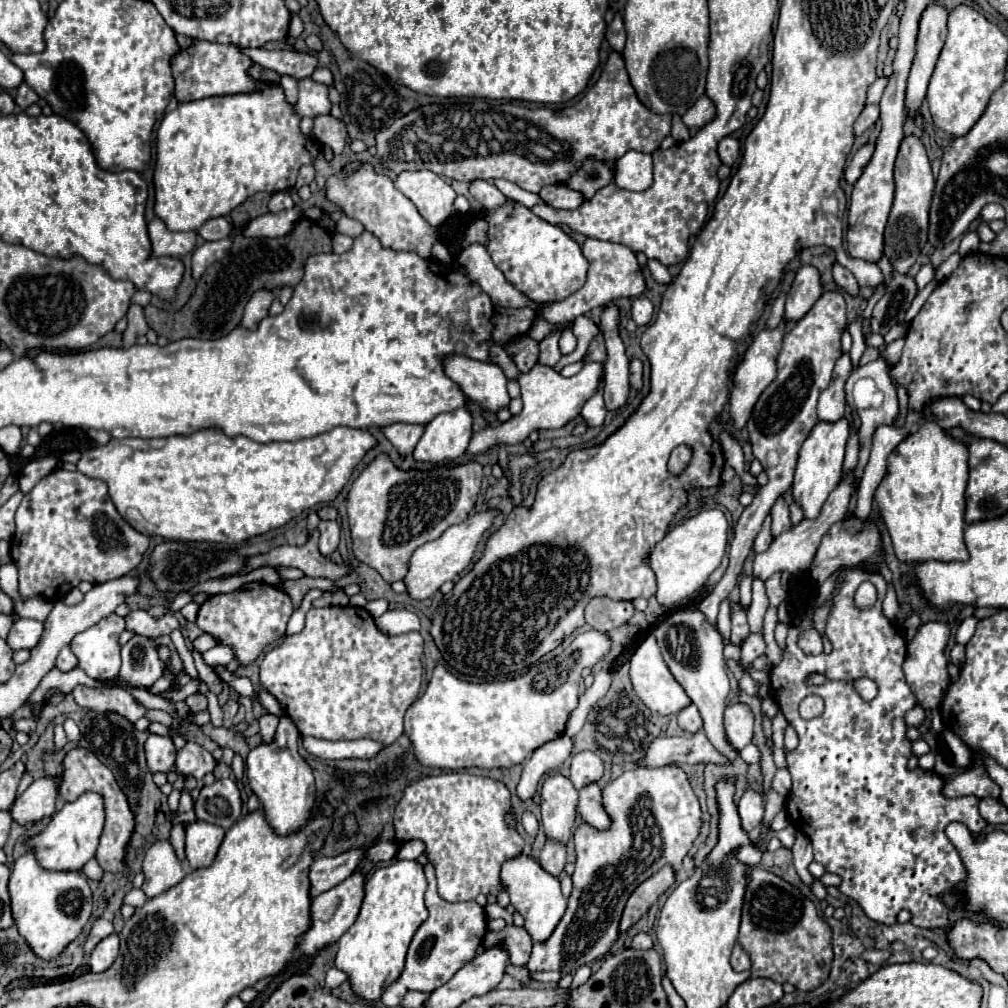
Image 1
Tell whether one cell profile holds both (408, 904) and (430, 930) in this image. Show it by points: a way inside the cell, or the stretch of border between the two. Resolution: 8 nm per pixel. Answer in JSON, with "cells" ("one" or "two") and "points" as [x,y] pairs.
{"cells":"two","points":[[409,948],[420,924],[423,924],[424,920],[428,919],[427,906],[424,902],[428,885]]}

